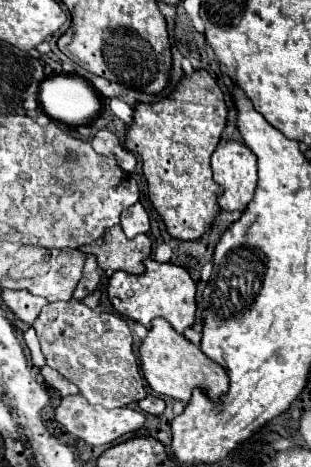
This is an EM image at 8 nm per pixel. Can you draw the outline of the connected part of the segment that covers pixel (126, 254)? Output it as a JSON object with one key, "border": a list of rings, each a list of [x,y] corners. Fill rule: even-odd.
{"border":[[[120,225],[108,229],[98,241],[84,245],[84,253],[94,253],[100,269],[122,269],[126,273],[142,273],[142,261],[150,257],[150,239],[148,235],[138,235],[128,239]]]}

